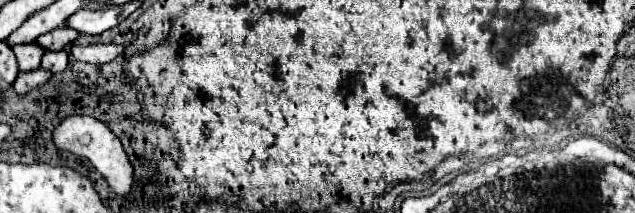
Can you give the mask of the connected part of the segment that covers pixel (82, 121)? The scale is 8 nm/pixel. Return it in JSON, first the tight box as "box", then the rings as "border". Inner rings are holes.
{"box":[52,116,132,196],"border":[[[68,116],[52,130],[52,142],[60,150],[66,150],[66,152],[72,152],[76,156],[88,158],[92,162],[92,166],[108,180],[110,188],[116,194],[126,196],[130,192],[130,186],[132,186],[132,166],[128,162],[128,156],[126,156],[126,152],[124,152],[124,148],[120,144],[120,140],[100,120],[96,120],[92,116]]]}

